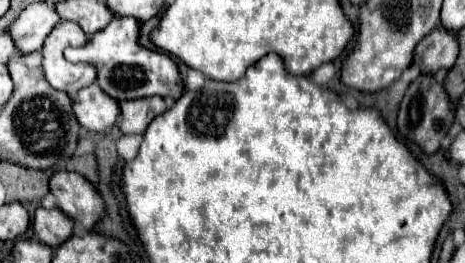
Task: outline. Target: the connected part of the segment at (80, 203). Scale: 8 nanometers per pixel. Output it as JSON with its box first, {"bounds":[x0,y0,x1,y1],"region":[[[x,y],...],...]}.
{"bounds":[49,171,105,231],"region":[[[55,171],[49,179],[49,191],[57,199],[57,209],[87,231],[91,231],[105,213],[101,195],[79,173]]]}

